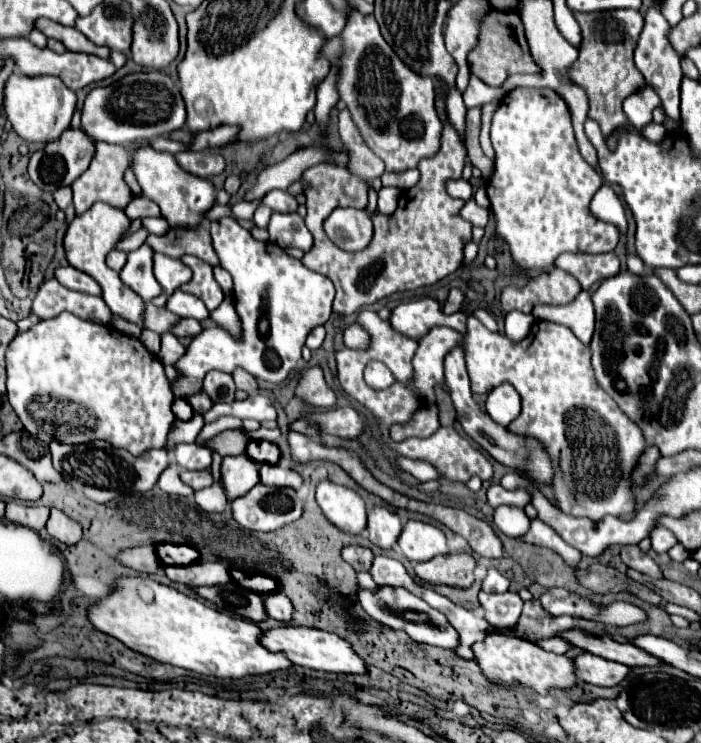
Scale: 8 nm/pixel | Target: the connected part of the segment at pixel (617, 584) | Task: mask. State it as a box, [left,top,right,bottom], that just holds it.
[576,562,662,604]

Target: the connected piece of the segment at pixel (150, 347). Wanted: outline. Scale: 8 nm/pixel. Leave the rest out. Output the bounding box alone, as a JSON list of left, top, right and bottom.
[140,329,161,355]

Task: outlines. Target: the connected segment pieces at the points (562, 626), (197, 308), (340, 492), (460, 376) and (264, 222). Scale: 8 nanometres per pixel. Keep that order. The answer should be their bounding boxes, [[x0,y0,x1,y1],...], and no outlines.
[[516,600,574,640],[166,290,208,320],[316,480,366,536],[446,348,554,486],[253,204,273,228]]

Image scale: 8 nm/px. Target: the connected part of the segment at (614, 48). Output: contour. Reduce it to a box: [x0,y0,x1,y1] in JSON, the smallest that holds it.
[569,10,644,136]

